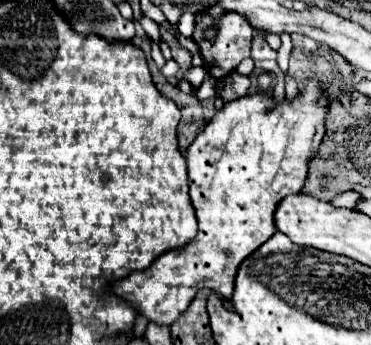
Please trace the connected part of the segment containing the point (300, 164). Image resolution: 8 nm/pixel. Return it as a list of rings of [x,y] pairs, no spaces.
[[[308,80],[294,100],[274,102],[272,94],[256,92],[224,104],[220,112],[204,126],[186,152],[188,162],[188,186],[190,202],[198,218],[198,234],[192,244],[182,250],[166,252],[152,262],[148,270],[132,272],[128,278],[118,280],[112,290],[134,304],[142,316],[150,322],[170,326],[190,306],[196,292],[202,288],[218,290],[226,300],[232,298],[234,278],[238,266],[254,250],[258,250],[274,232],[274,212],[290,194],[300,194],[308,178],[308,164],[318,154],[318,146],[326,134],[326,114],[330,110],[330,98],[322,82]]]

